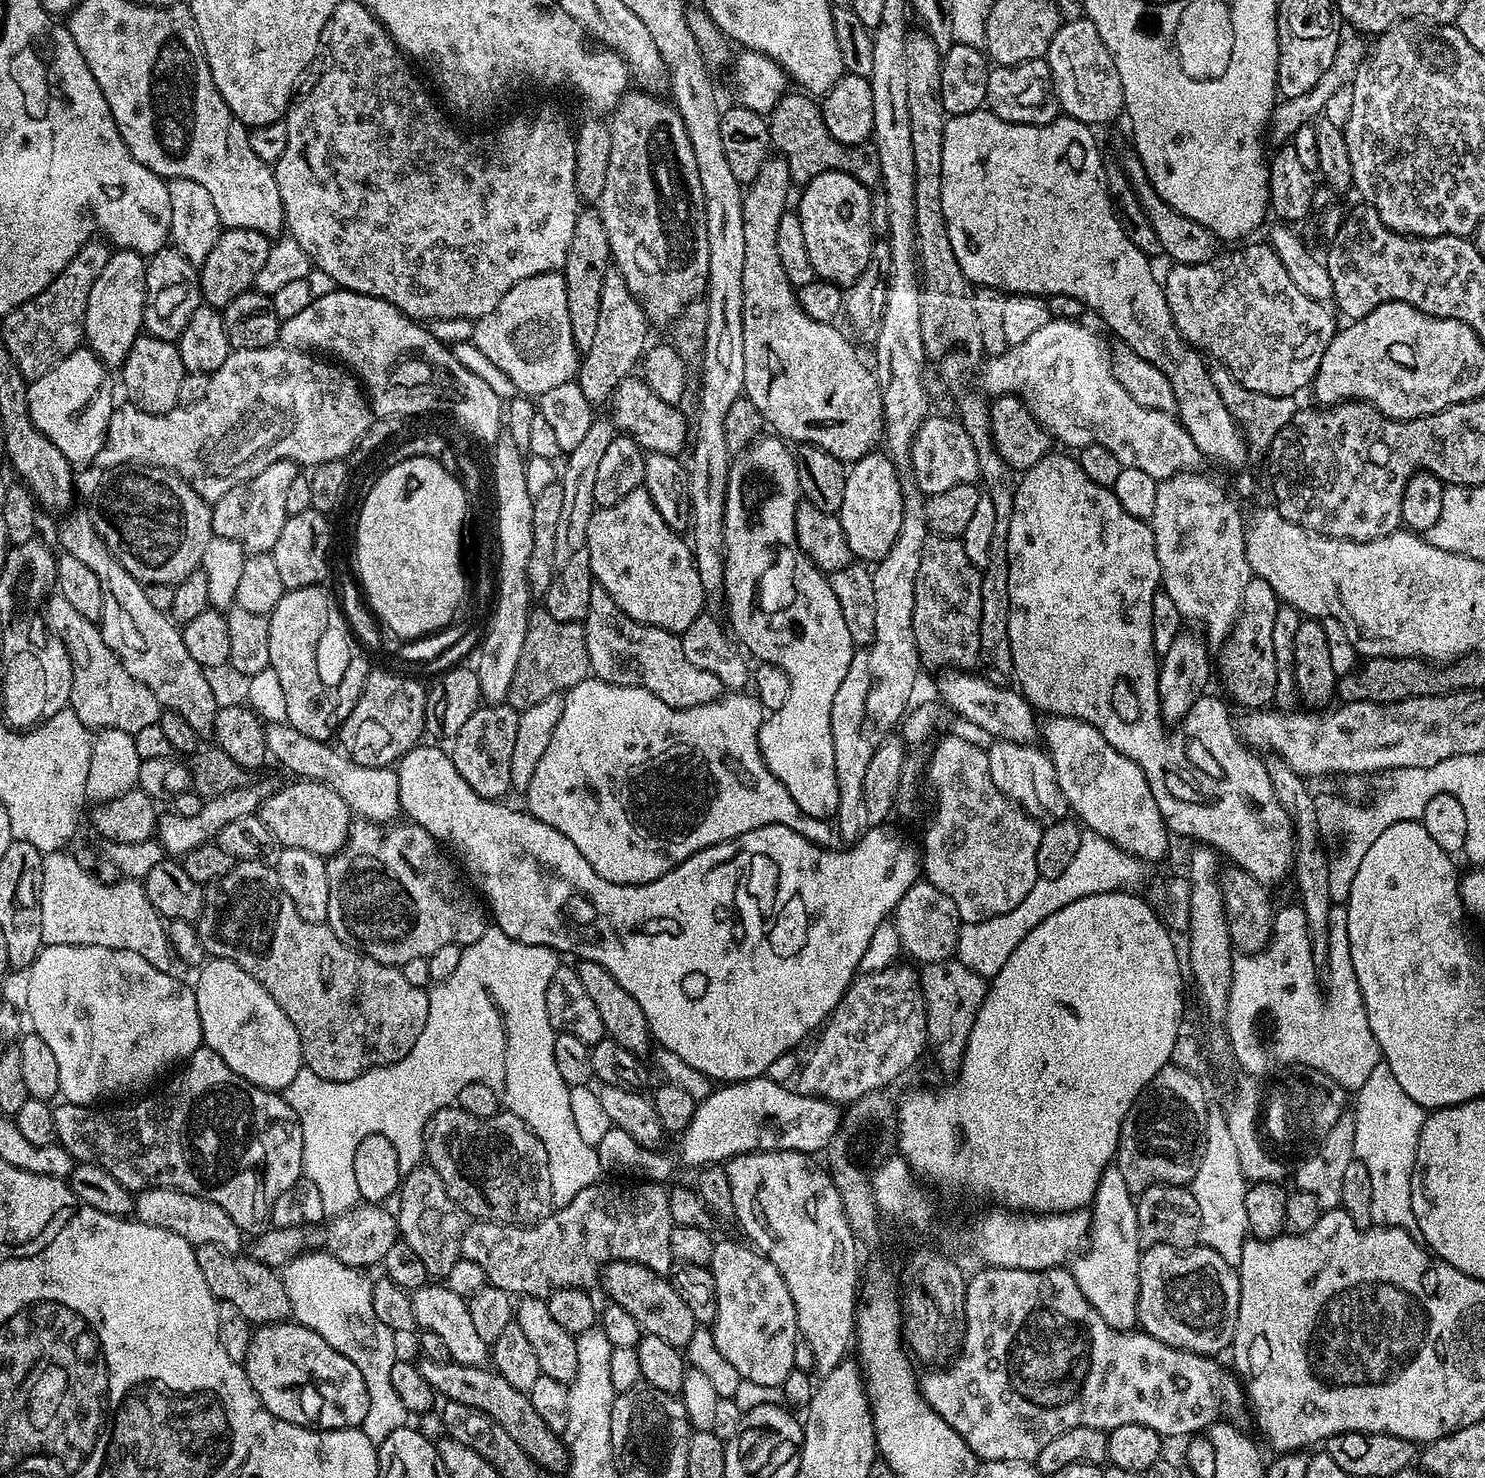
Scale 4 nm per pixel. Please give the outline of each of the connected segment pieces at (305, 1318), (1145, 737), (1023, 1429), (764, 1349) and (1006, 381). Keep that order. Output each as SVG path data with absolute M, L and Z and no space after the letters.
M327 1250L312 1251L305 1251L289 1260L282 1269L282 1279L292 1307L291 1319L326 1338L338 1354L350 1358L350 1362L358 1366L370 1398L370 1410L362 1430L372 1444L379 1446L394 1434L394 1430L405 1427L410 1420L406 1406L402 1406L390 1382L390 1370L394 1370L394 1362L398 1359L397 1337L374 1314L372 1280L364 1277L367 1275L361 1269L342 1263Z
M1049 451L1047 456L1041 458L1034 467L1029 468L1019 477L1014 496L1016 505L1014 514L1010 518L1006 550L1008 551L1008 581L1010 582L1010 654L1014 654L1015 683L1022 689L1024 699L1032 705L1033 709L1041 713L1044 711L1044 714L1069 716L1094 726L1098 734L1102 734L1102 738L1106 738L1106 742L1114 746L1114 750L1126 754L1126 758L1133 760L1146 774L1150 794L1154 794L1154 802L1158 802L1158 810L1173 837L1185 836L1188 840L1196 840L1192 842L1199 842L1215 850L1221 857L1229 856L1232 859L1229 861L1235 867L1246 870L1246 874L1254 874L1254 878L1258 878L1258 882L1262 882L1265 886L1273 886L1272 884L1286 879L1287 876L1289 879L1294 868L1296 850L1292 820L1287 817L1281 803L1278 802L1263 759L1236 735L1234 716L1228 713L1229 705L1223 699L1214 701L1208 708L1212 716L1208 716L1204 706L1194 707L1185 714L1175 730L1169 731L1172 732L1169 736L1164 733L1166 725L1160 717L1160 703L1158 702L1160 669L1150 630L1150 606L1154 602L1154 594L1161 587L1158 554L1154 546L1151 523L1122 512L1122 502L1118 502L1111 488L1098 486L1098 482L1091 481L1082 471L1080 461L1075 455L1063 456L1062 453L1056 451Z
M987 1266L979 1269L967 1277L966 1283L966 1330L964 1331L964 1343L959 1352L947 1366L939 1370L928 1370L919 1377L920 1392L926 1398L926 1402L939 1416L948 1423L952 1429L963 1438L966 1446L981 1461L986 1460L1027 1460L1035 1462L1042 1446L1048 1445L1051 1440L1058 1438L1058 1434L1066 1434L1074 1426L1094 1426L1111 1430L1118 1426L1150 1426L1161 1438L1168 1436L1184 1436L1191 1438L1209 1429L1212 1424L1221 1417L1236 1418L1243 1408L1246 1408L1246 1393L1241 1381L1231 1371L1216 1365L1215 1359L1199 1356L1186 1350L1178 1350L1166 1346L1166 1342L1158 1342L1158 1338L1147 1336L1142 1330L1131 1332L1119 1332L1102 1319L1102 1314L1086 1302L1082 1290L1078 1290L1078 1282L1073 1278L1067 1267L1047 1268L1046 1270L1010 1270L1009 1268L990 1268Z
M721 1239L714 1246L710 1267L718 1294L718 1310L714 1322L710 1325L710 1331L714 1344L726 1357L726 1362L730 1362L734 1370L738 1370L741 1381L781 1387L786 1382L786 1374L790 1374L798 1364L796 1340L798 1344L800 1331L796 1321L794 1298L790 1298L790 1290L786 1290L786 1282L782 1274L778 1274L774 1262L770 1262L767 1256L755 1247L744 1244L739 1244L736 1240Z
M1052 319L1046 322L1046 326L1042 326L1033 334L1031 338L1026 338L1026 342L1021 344L1013 344L1009 346L1006 351L997 356L988 356L987 359L981 363L978 369L978 377L980 376L979 391L985 397L995 398L997 396L1018 396L1024 401L1024 405L1032 411L1034 418L1039 424L1047 430L1048 435L1060 440L1064 444L1069 444L1072 450L1079 450L1097 444L1098 446L1106 446L1106 450L1110 450L1110 454L1114 454L1114 458L1118 458L1121 468L1133 468L1134 470L1142 470L1145 474L1150 474L1150 478L1154 478L1157 482L1168 480L1172 476L1179 476L1187 473L1189 470L1196 470L1202 457L1198 446L1194 446L1194 438L1190 438L1190 434L1180 425L1179 419L1175 415L1159 412L1158 410L1146 410L1146 406L1138 406L1138 402L1134 402L1134 398L1130 398L1130 394L1126 394L1126 390L1118 382L1118 378L1114 378L1112 373L1112 358L1110 355L1110 344L1107 344L1098 333L1092 328L1087 328L1084 322L1077 322L1075 320L1060 320Z

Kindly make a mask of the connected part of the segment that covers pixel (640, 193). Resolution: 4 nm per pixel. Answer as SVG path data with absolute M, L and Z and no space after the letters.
M629 90L621 96L616 107L610 113L610 160L606 171L606 184L598 201L598 211L602 218L602 226L606 226L606 238L612 251L611 263L615 271L626 282L630 294L648 316L649 325L668 324L680 319L688 304L701 299L708 287L708 267L710 266L710 242L706 242L706 214L704 213L704 195L702 194L702 178L698 178L698 162L694 162L694 150L690 146L690 138L686 134L686 126L676 113L671 103L664 101L659 95L643 90Z

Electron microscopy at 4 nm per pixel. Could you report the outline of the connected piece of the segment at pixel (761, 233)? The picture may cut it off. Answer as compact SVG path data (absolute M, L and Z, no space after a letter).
M769 155L766 162L762 162L762 170L758 170L758 178L754 178L752 184L747 185L744 192L744 205L742 206L742 231L746 237L746 258L742 269L742 346L746 361L746 378L744 379L744 396L758 408L758 414L764 419L768 428L772 427L777 437L785 441L799 442L800 444L813 444L830 454L834 458L845 462L855 462L861 460L868 452L873 451L881 443L884 434L884 407L882 406L882 394L880 393L880 384L876 381L875 371L871 367L864 365L862 357L856 353L854 345L848 341L848 336L844 332L839 332L836 324L827 324L818 322L810 318L800 309L796 303L796 289L786 278L786 270L782 270L782 261L778 255L778 222L782 222L782 214L786 211L784 204L788 200L788 184L793 183L790 170L786 162L778 155Z

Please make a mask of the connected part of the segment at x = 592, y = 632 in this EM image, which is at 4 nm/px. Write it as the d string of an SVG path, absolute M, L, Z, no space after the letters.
M593 583L590 610L582 623L586 634L588 666L597 680L605 680L614 686L644 688L662 698L662 702L671 708L706 706L726 691L717 676L687 660L677 633L630 618L601 584Z

